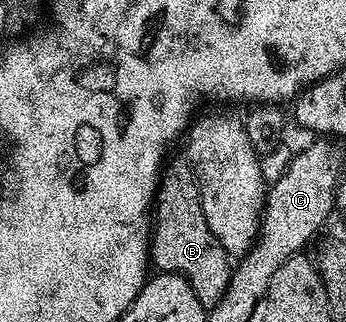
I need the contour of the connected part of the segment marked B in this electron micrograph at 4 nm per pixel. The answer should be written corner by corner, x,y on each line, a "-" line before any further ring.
186,162
168,163
160,175
153,205
149,260
154,267
156,264
159,272
176,272
178,276
184,276
205,306
216,304
231,281
232,261
221,242
217,242
213,230
209,230
209,222
205,222
199,187

